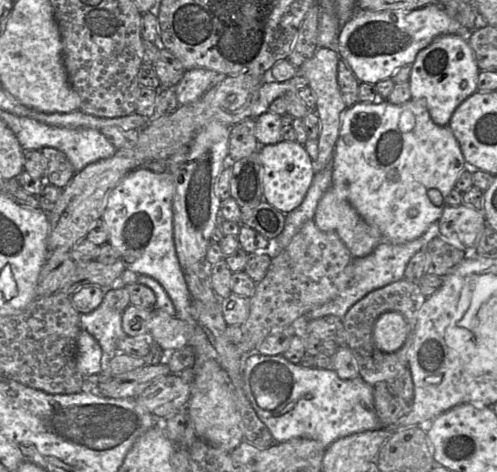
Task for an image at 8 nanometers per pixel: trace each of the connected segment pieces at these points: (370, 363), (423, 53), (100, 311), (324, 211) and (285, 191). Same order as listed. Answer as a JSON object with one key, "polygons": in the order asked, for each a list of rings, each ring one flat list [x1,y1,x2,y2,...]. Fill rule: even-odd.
{"polygons":[[[402,279,371,291,347,311,342,319,347,333,347,347,351,350,358,364,359,377,366,383,375,386,383,381,394,381,409,366,409,350,414,338,419,312,426,298,417,282],[389,311,399,312,408,323,407,339,401,349,393,353,380,351,373,339,374,323,378,317]],[[441,35,419,51,412,63,408,80,412,99,424,101,435,124,448,126,456,108,477,91,480,71,467,38]],[[103,303,90,313,80,314,80,325,98,341,109,361,118,353,118,342,127,335,122,329,122,312]],[[331,188,319,201,313,220,321,231,337,234,354,258,368,256,380,243,387,242]],[[281,141,277,144,260,146,263,166,263,200,287,214,303,202,314,179,314,162,304,146,297,141]]]}

